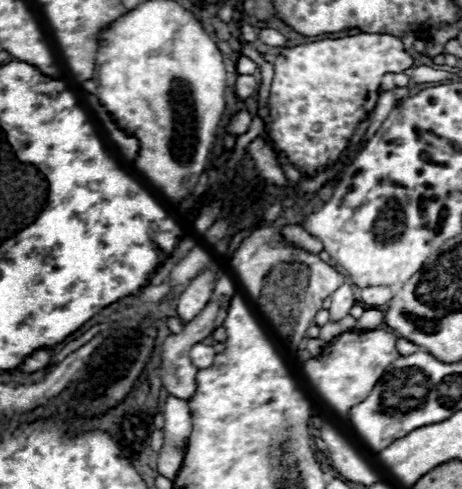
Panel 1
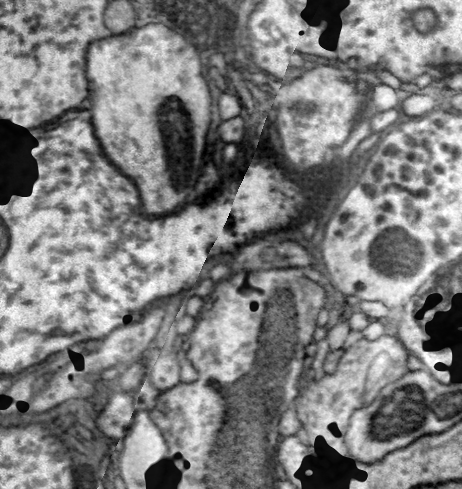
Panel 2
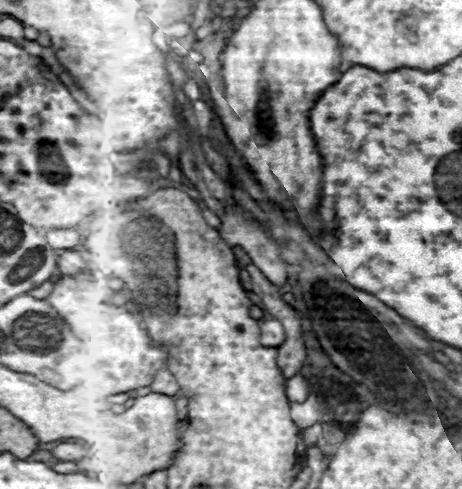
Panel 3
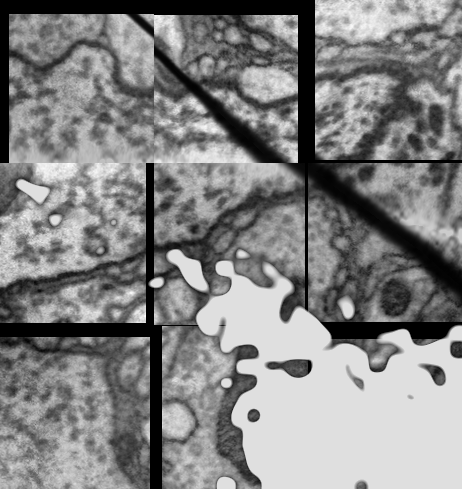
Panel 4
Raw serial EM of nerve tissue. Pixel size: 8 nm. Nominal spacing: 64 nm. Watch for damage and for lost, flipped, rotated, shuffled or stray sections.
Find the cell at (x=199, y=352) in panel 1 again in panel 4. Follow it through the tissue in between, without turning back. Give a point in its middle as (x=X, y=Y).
(x=180, y=300)

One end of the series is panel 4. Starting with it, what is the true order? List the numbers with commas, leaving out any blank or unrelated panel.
4, 2, 1, 3

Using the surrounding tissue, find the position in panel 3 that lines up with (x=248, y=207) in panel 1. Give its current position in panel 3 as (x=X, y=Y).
(x=189, y=168)

